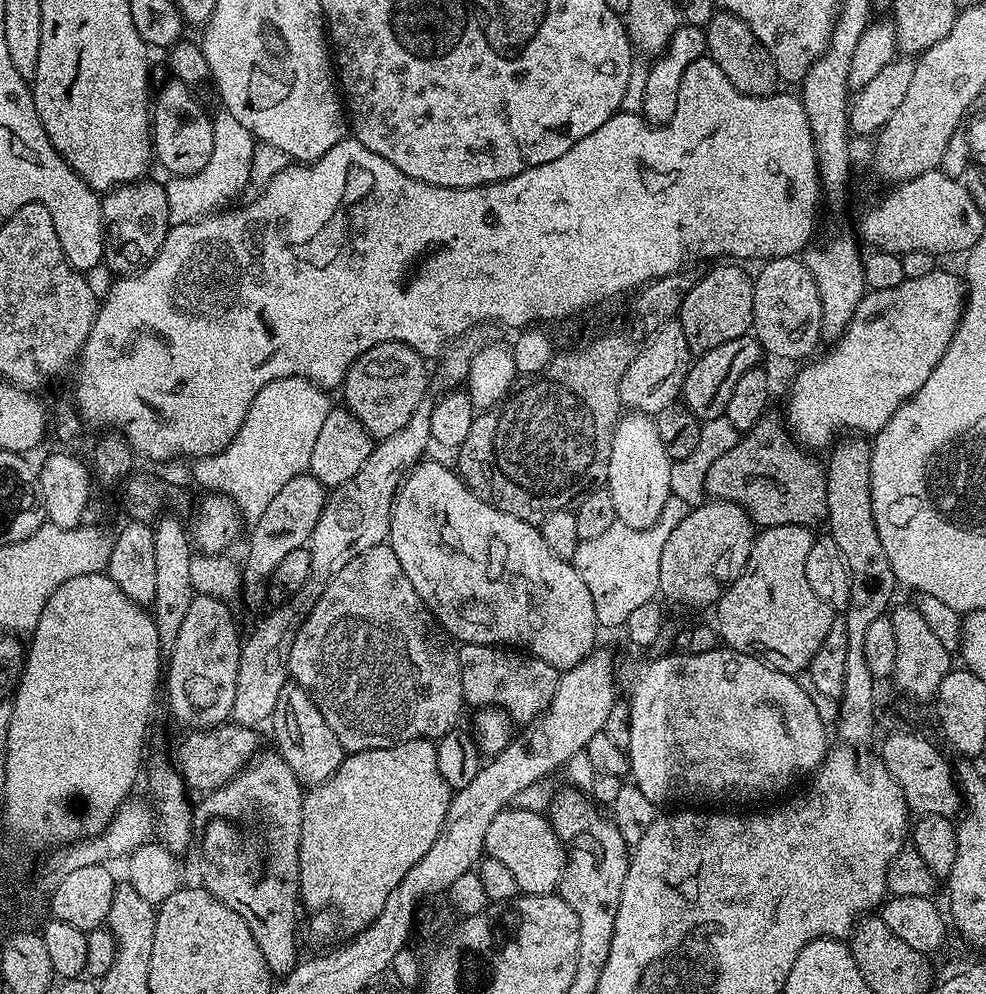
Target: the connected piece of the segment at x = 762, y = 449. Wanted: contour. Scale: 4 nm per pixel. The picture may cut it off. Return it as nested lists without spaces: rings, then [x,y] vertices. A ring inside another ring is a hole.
[[[765,418],[759,420],[752,431],[743,433],[739,442],[710,466],[705,493],[713,500],[741,504],[753,525],[760,530],[774,526],[812,528],[816,524],[823,525],[828,518],[825,465],[807,456],[812,454],[805,451],[781,424]]]

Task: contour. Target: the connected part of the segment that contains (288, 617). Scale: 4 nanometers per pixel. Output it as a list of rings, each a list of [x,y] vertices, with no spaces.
[[[421,406],[414,418],[410,418],[410,422],[406,422],[406,426],[398,430],[398,434],[386,437],[373,447],[370,458],[362,462],[362,470],[358,470],[358,474],[354,474],[350,482],[331,489],[328,503],[325,504],[306,545],[312,556],[310,578],[306,586],[302,586],[302,590],[298,590],[296,595],[277,603],[273,612],[265,611],[259,617],[261,620],[257,622],[256,629],[241,643],[231,719],[243,728],[256,728],[263,720],[264,723],[271,721],[274,706],[278,703],[278,693],[290,680],[288,663],[290,650],[294,650],[294,638],[298,638],[298,630],[324,593],[324,587],[336,577],[342,566],[346,566],[346,562],[388,540],[392,503],[396,501],[396,493],[400,491],[404,477],[425,459],[427,452],[424,451],[428,444],[433,443],[431,413],[431,407]]]

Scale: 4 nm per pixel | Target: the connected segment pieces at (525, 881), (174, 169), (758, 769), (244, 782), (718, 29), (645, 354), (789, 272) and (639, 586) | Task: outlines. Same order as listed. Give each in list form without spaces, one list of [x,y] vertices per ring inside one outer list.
[[[508,806],[486,829],[484,852],[498,858],[514,874],[520,892],[526,896],[551,896],[560,885],[566,853],[564,845],[545,815],[531,812],[523,806]]]
[[[175,78],[169,79],[169,84],[165,86],[164,89],[161,90],[160,93],[155,93],[154,103],[151,105],[150,111],[152,113],[152,126],[151,126],[151,134],[152,134],[152,146],[154,149],[154,160],[157,165],[161,164],[162,167],[165,168],[169,173],[167,174],[169,177],[175,178],[178,176],[189,176],[190,174],[198,174],[198,170],[202,170],[206,166],[206,162],[210,162],[210,153],[214,151],[214,126],[212,125],[213,117],[211,115],[207,116],[204,113],[204,108],[202,105],[196,101],[196,96],[191,87],[189,85],[184,84],[180,80]]]
[[[721,646],[706,654],[683,654],[684,656],[660,656],[649,664],[644,664],[636,672],[632,686],[628,690],[626,703],[629,708],[630,744],[627,749],[630,776],[650,802],[663,806],[667,800],[680,800],[683,796],[693,796],[696,800],[724,800],[727,796],[736,795],[740,800],[751,796],[768,796],[771,792],[780,792],[795,776],[803,772],[815,773],[823,762],[830,747],[829,730],[826,723],[818,716],[817,707],[806,694],[802,686],[795,682],[793,673],[771,668],[756,656],[747,656],[733,648]]]
[[[261,751],[256,759],[244,769],[240,775],[232,779],[228,784],[223,784],[218,790],[207,793],[203,797],[201,804],[195,805],[192,814],[192,827],[194,829],[195,839],[200,840],[200,876],[202,887],[218,902],[230,906],[246,926],[250,926],[250,934],[254,934],[254,942],[258,942],[258,950],[262,950],[262,958],[266,958],[266,966],[272,972],[273,977],[283,978],[294,970],[298,963],[296,956],[296,908],[301,907],[300,903],[300,863],[298,862],[298,850],[300,849],[300,831],[302,830],[302,806],[304,805],[305,793],[302,791],[302,785],[298,778],[294,778],[294,770],[286,766],[286,762],[275,751]]]
[[[717,10],[712,13],[708,27],[704,29],[708,43],[707,55],[730,78],[734,90],[751,96],[771,96],[781,83],[780,75],[772,61],[772,55],[754,38],[754,30],[734,14]]]
[[[679,319],[666,322],[641,347],[634,362],[630,362],[626,374],[622,374],[621,405],[636,414],[655,414],[666,406],[677,403],[693,359],[693,353],[686,346],[686,334],[682,334]]]
[[[778,256],[769,259],[764,266],[765,268],[760,273],[755,273],[752,285],[754,310],[752,311],[751,331],[767,355],[769,352],[770,355],[777,356],[780,360],[807,361],[813,355],[811,352],[815,350],[816,344],[821,343],[822,302],[818,298],[818,286],[814,286],[810,278],[810,270],[804,265],[803,259],[796,256]]]
[[[671,495],[666,506],[662,506],[662,514],[658,514],[658,522],[654,522],[654,526],[635,528],[617,522],[598,538],[582,540],[578,550],[574,550],[570,562],[590,589],[590,598],[594,598],[596,622],[601,629],[623,629],[626,618],[630,618],[637,606],[657,599],[662,550],[672,531],[682,523],[682,518],[686,518],[689,510],[690,506],[682,502],[682,498]]]

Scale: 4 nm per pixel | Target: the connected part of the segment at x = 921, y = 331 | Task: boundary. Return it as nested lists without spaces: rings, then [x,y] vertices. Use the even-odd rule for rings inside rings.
[[[937,266],[930,274],[904,279],[891,290],[865,291],[854,318],[850,318],[850,326],[829,347],[832,349],[821,360],[805,363],[792,380],[787,423],[801,445],[827,449],[843,428],[848,434],[880,432],[896,411],[912,399],[930,378],[934,366],[942,362],[942,354],[946,354],[950,338],[958,330],[966,284],[957,273],[956,276]]]

